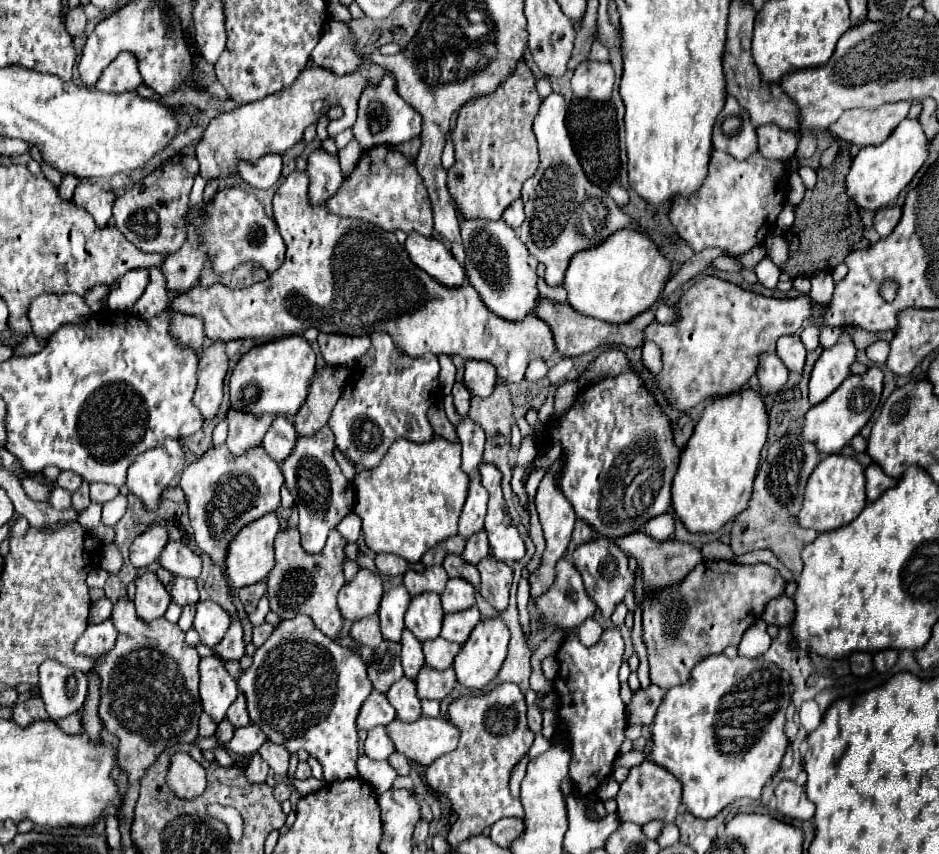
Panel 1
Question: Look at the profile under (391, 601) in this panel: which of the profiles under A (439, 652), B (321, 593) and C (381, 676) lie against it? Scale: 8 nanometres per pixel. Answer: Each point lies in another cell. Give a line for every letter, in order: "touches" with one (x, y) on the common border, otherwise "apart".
A: apart
B: apart
C: touches (390, 641)

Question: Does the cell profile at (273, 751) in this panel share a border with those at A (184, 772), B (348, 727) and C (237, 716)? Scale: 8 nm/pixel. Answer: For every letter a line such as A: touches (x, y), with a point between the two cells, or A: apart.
A: apart
B: touches (280, 745)
C: apart

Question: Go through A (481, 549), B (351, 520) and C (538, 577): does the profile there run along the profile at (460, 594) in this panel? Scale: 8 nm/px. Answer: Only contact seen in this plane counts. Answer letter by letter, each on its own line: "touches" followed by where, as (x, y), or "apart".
A: apart
B: apart
C: apart

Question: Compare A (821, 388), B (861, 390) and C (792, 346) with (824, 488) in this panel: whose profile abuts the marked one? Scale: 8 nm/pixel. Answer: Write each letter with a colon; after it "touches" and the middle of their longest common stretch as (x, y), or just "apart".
A: apart
B: touches (831, 455)
C: apart

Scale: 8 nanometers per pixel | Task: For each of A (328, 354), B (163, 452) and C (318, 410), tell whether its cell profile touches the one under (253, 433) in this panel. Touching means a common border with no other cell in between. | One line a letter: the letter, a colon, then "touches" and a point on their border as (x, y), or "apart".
A: apart
B: apart
C: apart

